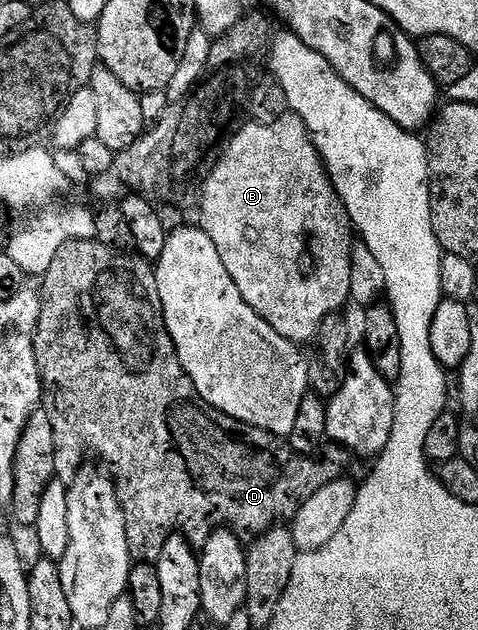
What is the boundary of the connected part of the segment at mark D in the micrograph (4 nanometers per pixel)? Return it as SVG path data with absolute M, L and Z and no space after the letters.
M96 239L65 242L61 250L54 255L48 272L41 277L43 283L39 301L41 314L35 331L35 353L37 370L43 383L45 411L53 426L56 473L62 474L66 468L78 473L82 469L83 455L86 452L100 456L111 467L111 476L115 479L112 480L113 487L117 489L117 498L121 502L128 523L129 550L131 556L139 562L158 560L165 542L176 530L186 530L192 537L203 538L212 530L228 528L244 544L251 544L272 528L294 520L300 506L309 498L313 498L313 494L317 494L321 486L329 486L329 482L340 479L346 473L343 471L347 468L347 460L349 461L348 453L338 446L327 446L314 456L301 456L298 452L294 452L290 443L284 442L273 433L240 424L239 421L221 414L216 408L206 404L197 394L193 382L187 376L187 371L181 366L173 338L167 332L152 265L138 255L122 256L115 251L117 250L112 250Z

